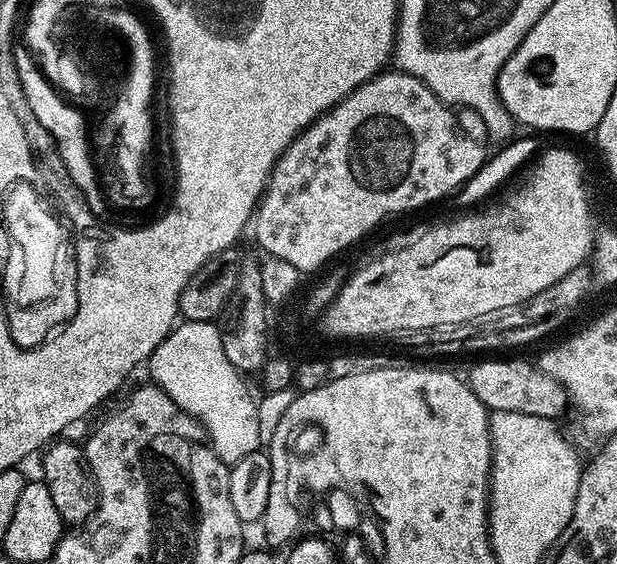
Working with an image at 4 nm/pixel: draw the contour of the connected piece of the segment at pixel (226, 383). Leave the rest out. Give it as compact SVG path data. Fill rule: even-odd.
M186 321L174 325L172 331L155 347L155 351L149 356L147 370L151 376L152 384L158 385L183 411L187 411L196 417L205 429L205 435L212 445L215 455L223 464L232 466L243 459L243 455L251 455L262 448L259 439L258 414L255 397L249 394L245 386L246 378L228 362L226 352L223 351L222 330L211 321Z

